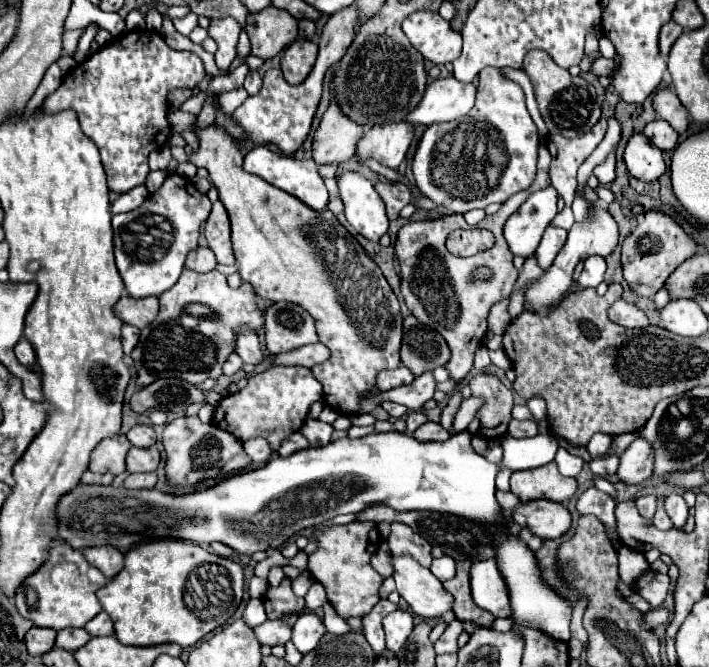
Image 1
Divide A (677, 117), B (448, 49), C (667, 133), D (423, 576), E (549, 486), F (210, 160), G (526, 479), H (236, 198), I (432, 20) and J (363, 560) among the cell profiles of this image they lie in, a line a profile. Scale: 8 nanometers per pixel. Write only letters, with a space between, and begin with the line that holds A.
A
B I
C
D
E G
F H
J

